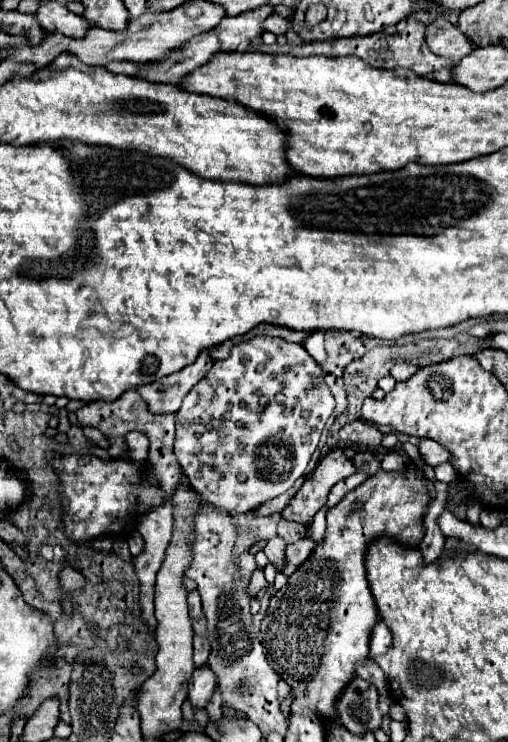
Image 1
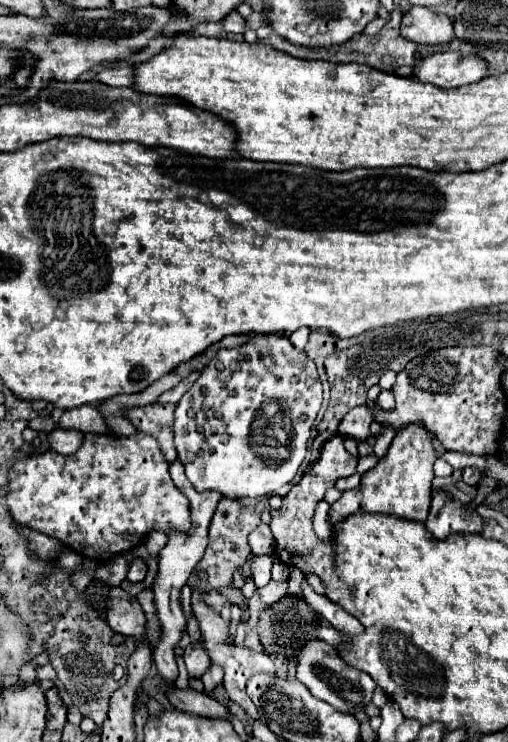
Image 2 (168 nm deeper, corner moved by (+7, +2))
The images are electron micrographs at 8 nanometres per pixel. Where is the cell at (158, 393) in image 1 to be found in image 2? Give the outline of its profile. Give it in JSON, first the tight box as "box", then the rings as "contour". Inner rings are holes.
{"box":[159,372,199,404],"contour":[[[191,372],[187,378],[183,378],[175,388],[171,388],[171,390],[167,390],[167,392],[163,392],[161,396],[159,396],[159,402],[163,402],[163,404],[167,404],[167,402],[173,402],[173,404],[177,404],[179,400],[181,400],[181,396],[193,386],[193,382],[199,378],[199,372]]]}

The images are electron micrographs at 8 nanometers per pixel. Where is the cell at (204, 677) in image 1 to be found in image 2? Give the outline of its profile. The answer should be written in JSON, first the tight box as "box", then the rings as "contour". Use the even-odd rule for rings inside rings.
{"box":[183,644,211,678],"contour":[[[189,644],[185,648],[185,654],[183,654],[183,660],[187,664],[187,672],[189,676],[193,678],[201,678],[203,672],[209,668],[211,660],[207,656],[207,650],[203,650],[201,644]]]}

